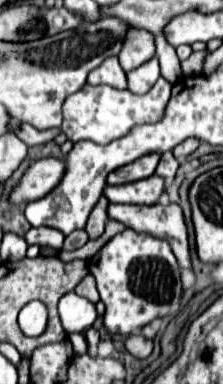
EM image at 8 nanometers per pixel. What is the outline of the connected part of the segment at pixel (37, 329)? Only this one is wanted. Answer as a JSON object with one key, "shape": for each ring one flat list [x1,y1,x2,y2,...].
{"shape":[[30,302,18,316,20,328,26,336,40,336,48,324,48,308,40,302]]}

